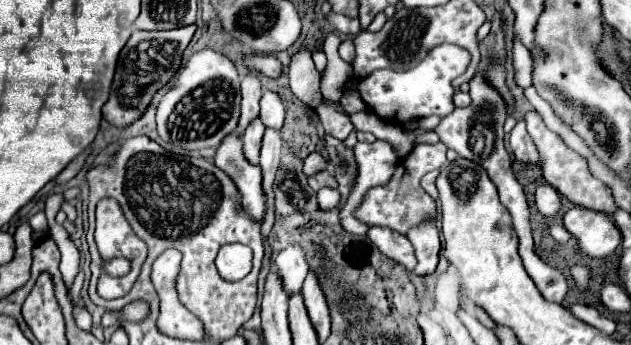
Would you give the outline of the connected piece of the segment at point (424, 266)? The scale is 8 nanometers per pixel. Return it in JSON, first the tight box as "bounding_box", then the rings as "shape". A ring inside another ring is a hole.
{"bounding_box":[408,219,442,275],"shape":[[[424,219],[420,225],[416,225],[408,231],[408,239],[412,241],[414,251],[416,251],[416,259],[418,259],[414,273],[416,275],[434,273],[434,269],[438,265],[438,253],[442,249],[440,233],[438,233],[436,225],[432,221]]]}

